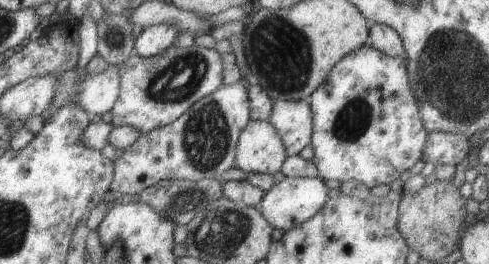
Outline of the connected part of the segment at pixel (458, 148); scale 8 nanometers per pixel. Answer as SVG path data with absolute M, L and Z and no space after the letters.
M427 132L426 143L422 150L422 161L432 165L458 165L470 151L469 137L462 133Z

